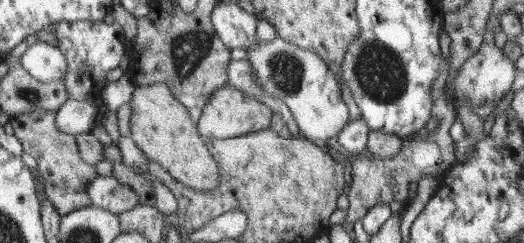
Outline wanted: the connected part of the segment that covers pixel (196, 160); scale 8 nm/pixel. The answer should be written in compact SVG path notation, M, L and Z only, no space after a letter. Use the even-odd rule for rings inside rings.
M155 82L136 86L129 102L129 135L150 161L158 163L176 181L198 193L213 192L220 185L220 162L208 153L204 141L196 131L196 125L190 121L186 107L174 96L168 85Z

